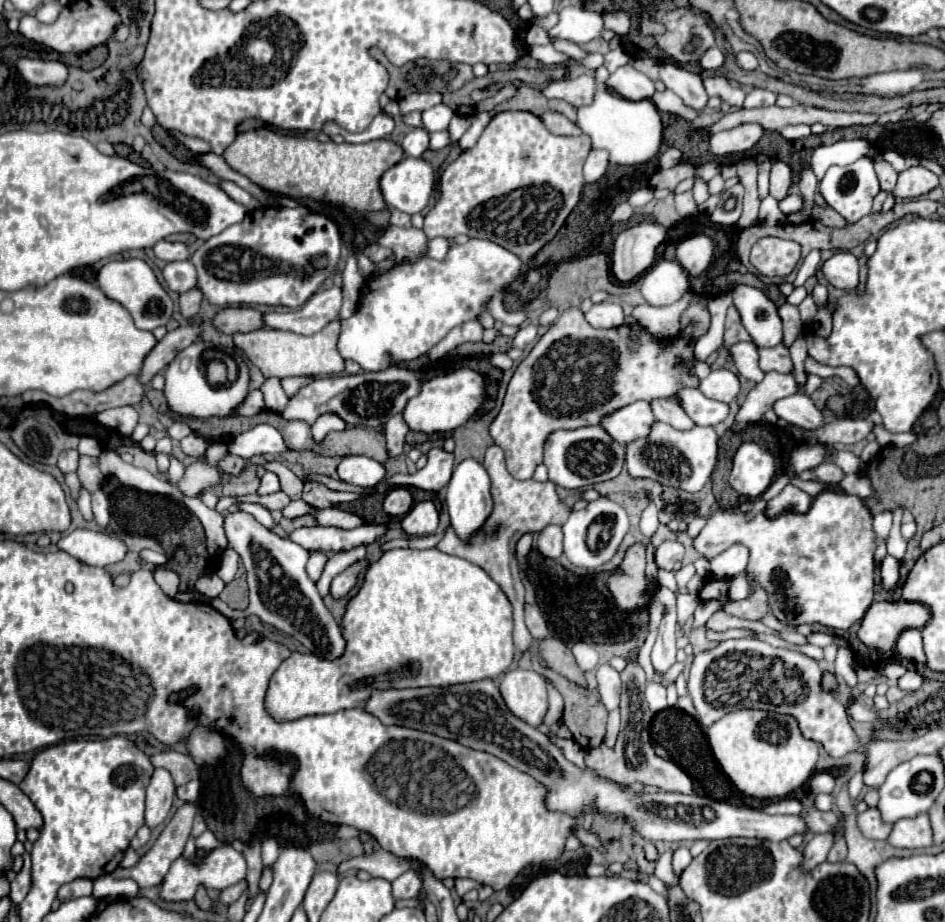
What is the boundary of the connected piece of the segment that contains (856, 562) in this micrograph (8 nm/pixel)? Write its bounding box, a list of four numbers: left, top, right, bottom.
[694,489,876,631]

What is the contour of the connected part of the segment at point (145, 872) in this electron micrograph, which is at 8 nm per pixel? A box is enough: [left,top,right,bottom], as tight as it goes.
[114,803,196,889]

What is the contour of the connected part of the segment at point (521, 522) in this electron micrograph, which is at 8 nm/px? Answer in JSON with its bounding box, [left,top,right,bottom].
[436,445,572,651]

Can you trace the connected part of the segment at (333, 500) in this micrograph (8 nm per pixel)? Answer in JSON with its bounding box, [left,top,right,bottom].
[302,482,375,509]

